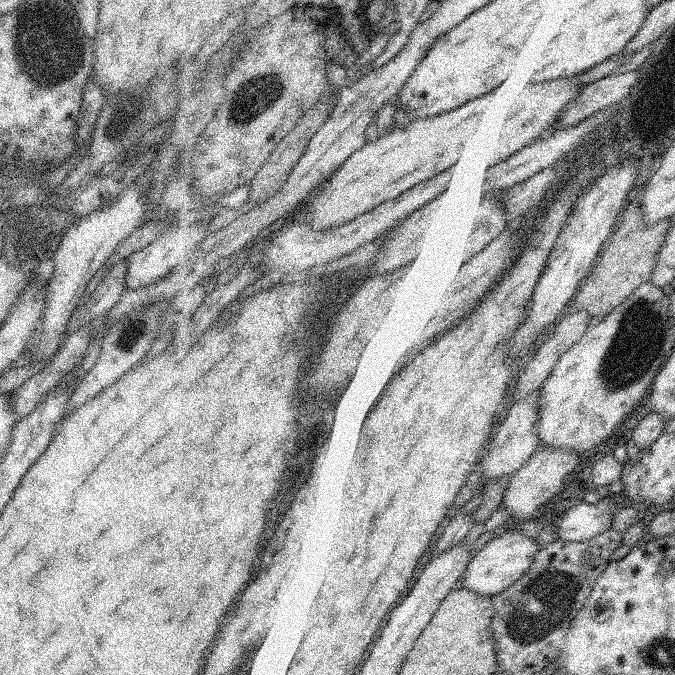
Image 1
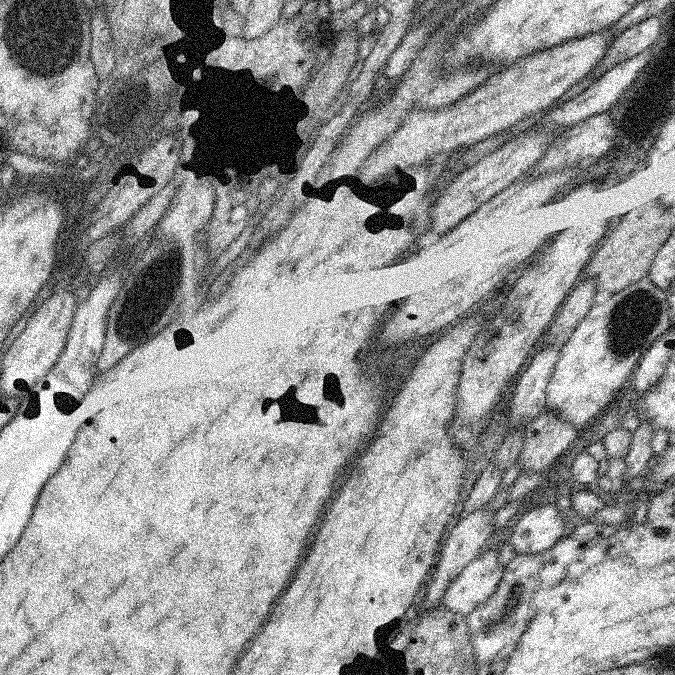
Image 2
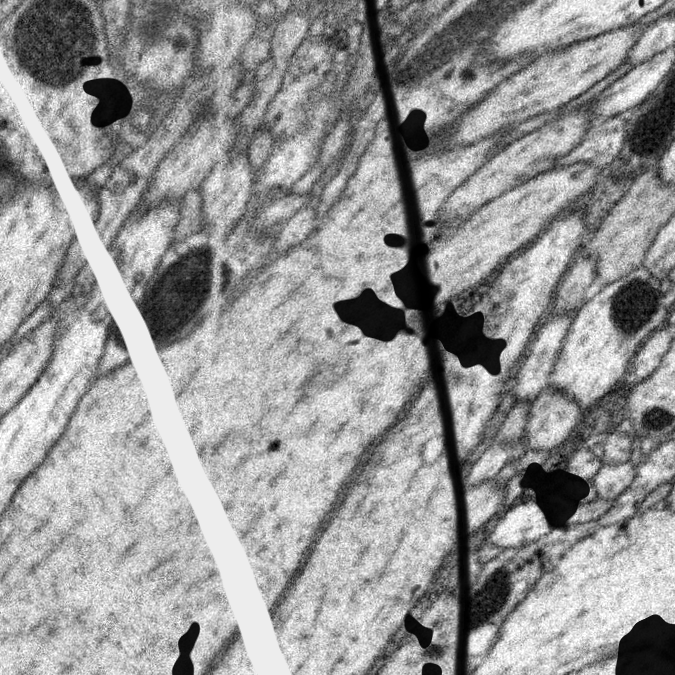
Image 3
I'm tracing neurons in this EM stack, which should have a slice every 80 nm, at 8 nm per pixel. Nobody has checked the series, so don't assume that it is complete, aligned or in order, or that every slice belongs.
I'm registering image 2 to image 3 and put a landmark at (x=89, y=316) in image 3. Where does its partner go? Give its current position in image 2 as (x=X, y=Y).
(x=90, y=303)

